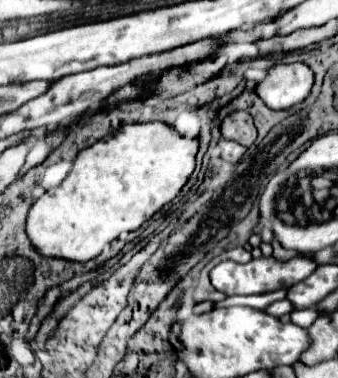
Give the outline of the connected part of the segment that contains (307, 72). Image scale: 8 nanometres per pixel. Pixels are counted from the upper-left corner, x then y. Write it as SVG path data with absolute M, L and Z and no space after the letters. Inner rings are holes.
M304 62L274 64L266 78L258 82L256 94L272 110L288 110L310 96L314 72Z

